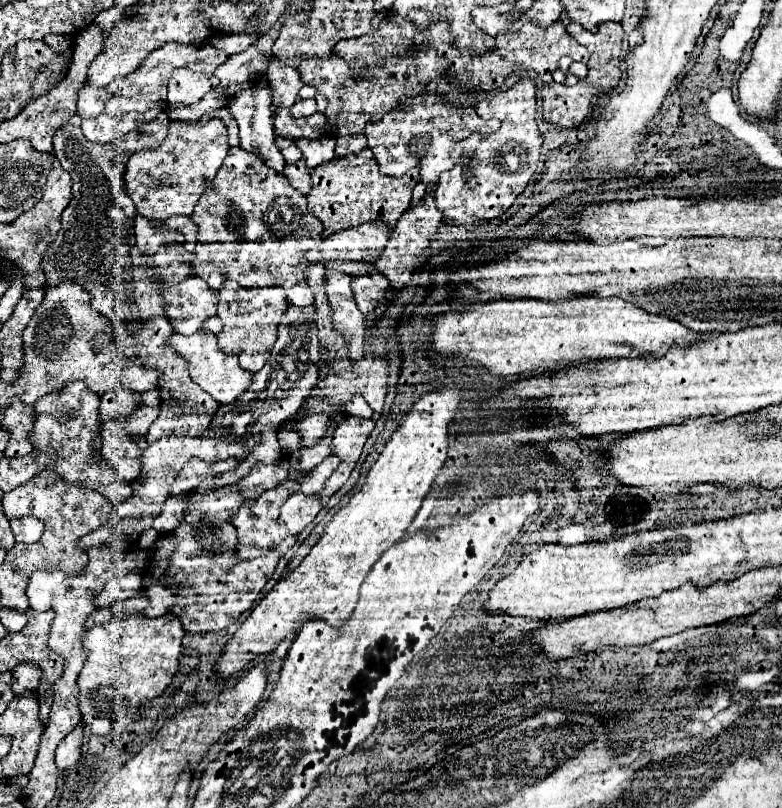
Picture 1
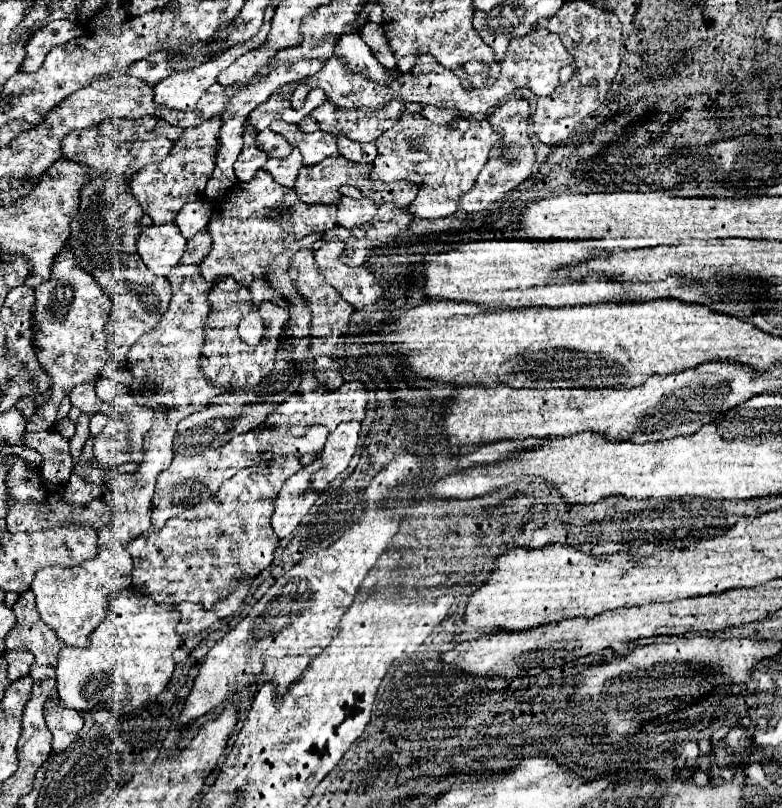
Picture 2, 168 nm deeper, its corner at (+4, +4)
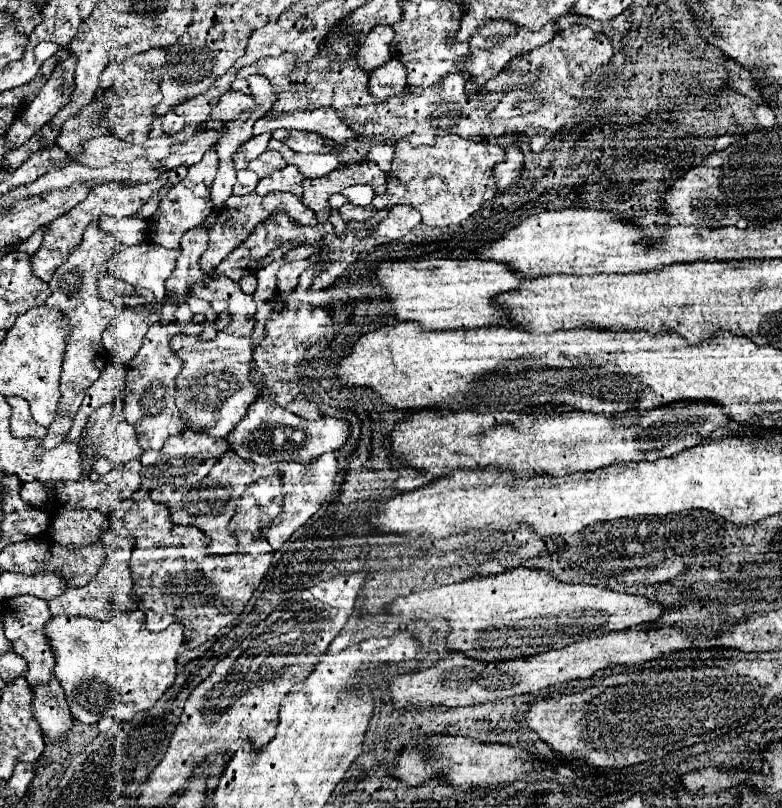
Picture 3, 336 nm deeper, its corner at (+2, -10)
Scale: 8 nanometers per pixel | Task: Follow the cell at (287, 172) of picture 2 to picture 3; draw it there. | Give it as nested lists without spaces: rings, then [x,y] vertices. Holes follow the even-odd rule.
[[[287,166],[287,168],[281,168],[277,172],[273,172],[271,176],[259,180],[255,192],[265,196],[269,192],[275,192],[275,190],[281,190],[281,192],[291,192],[295,196],[301,196],[303,194],[303,186],[301,186],[301,174],[297,168],[293,166]]]

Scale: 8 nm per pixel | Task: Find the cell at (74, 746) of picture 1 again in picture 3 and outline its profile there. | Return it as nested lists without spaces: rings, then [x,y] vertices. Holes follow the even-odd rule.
[[[57,678],[49,684],[33,688],[33,716],[39,720],[43,734],[49,740],[61,740],[73,728],[73,716],[63,696],[63,688]]]

